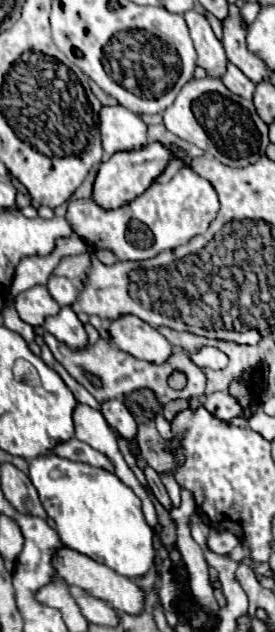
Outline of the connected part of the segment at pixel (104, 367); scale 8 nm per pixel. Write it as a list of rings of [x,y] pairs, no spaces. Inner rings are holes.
[[[47,332],[45,344],[53,352],[53,356],[63,364],[63,368],[83,388],[87,388],[97,398],[97,402],[123,398],[125,394],[139,390],[139,388],[151,388],[159,402],[169,402],[169,400],[175,400],[175,398],[191,398],[191,396],[203,396],[205,394],[205,380],[207,378],[205,378],[203,370],[197,364],[193,364],[193,360],[189,358],[189,354],[185,350],[179,350],[179,348],[173,350],[173,356],[169,356],[169,362],[183,362],[183,372],[187,374],[187,386],[183,390],[173,390],[167,384],[169,374],[177,368],[167,368],[167,366],[161,366],[161,364],[149,364],[147,360],[137,360],[135,356],[129,356],[127,352],[121,352],[119,348],[115,348],[109,340],[99,338],[95,344],[89,344],[83,350],[73,350],[67,344],[61,344],[55,336],[49,336],[49,332]]]

